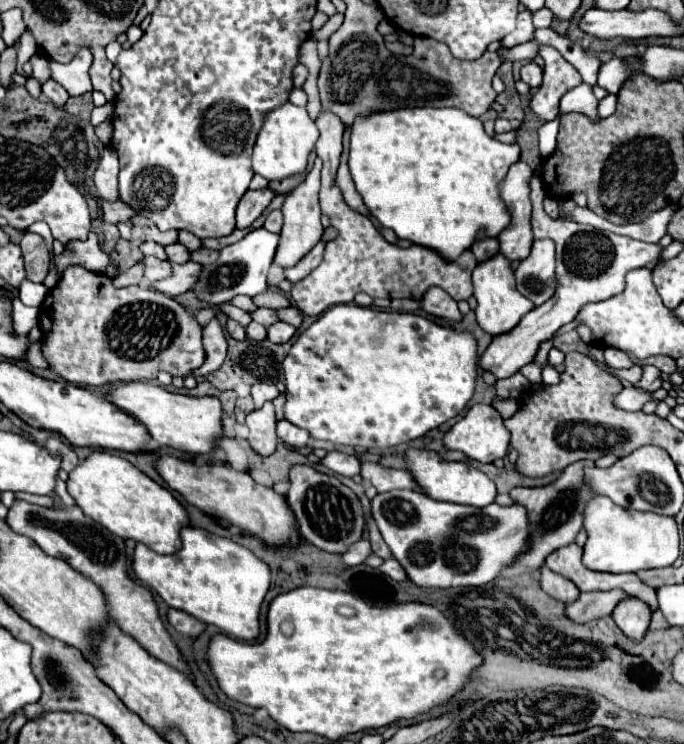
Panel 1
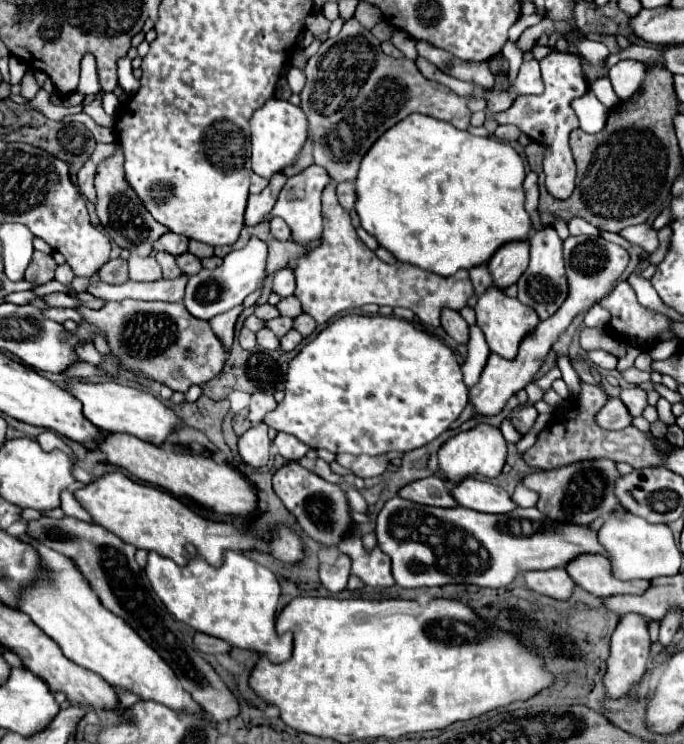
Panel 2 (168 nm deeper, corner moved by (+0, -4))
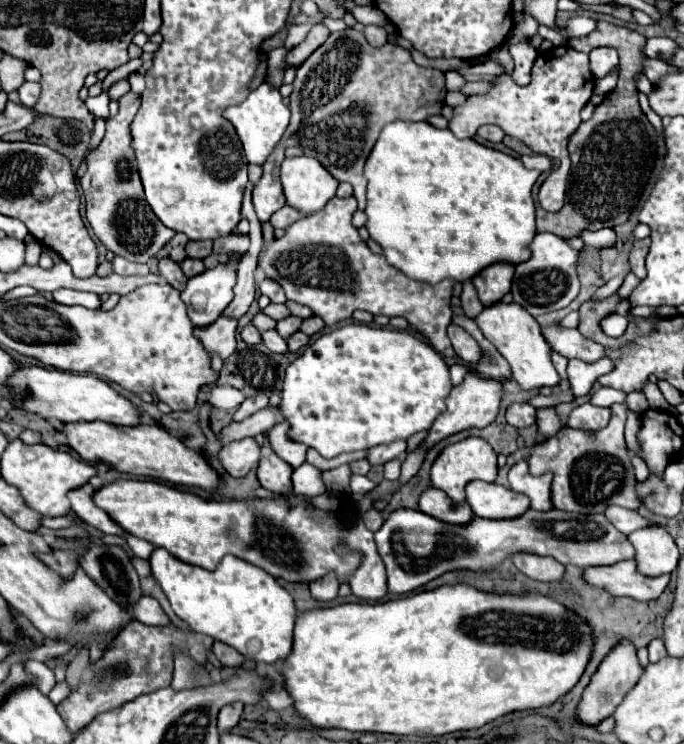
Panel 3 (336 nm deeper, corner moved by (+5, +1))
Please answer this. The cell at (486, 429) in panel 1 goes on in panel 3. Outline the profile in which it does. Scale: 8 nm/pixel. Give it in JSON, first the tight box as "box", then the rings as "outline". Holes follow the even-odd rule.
{"box":[432,437,496,501],"outline":[[[468,437],[460,443],[452,443],[440,451],[432,465],[432,485],[446,491],[452,501],[464,501],[464,487],[468,481],[482,479],[482,481],[494,481],[496,479],[496,451],[486,439],[480,437]]]}

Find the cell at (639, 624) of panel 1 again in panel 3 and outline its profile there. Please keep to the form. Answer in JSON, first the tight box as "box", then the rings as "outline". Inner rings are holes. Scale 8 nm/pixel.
{"box":[578,639,644,725],"outline":[[[620,639],[610,649],[610,653],[604,657],[604,661],[598,665],[598,669],[592,675],[588,687],[584,689],[582,701],[578,705],[578,717],[580,717],[580,721],[584,721],[588,725],[596,725],[602,719],[606,719],[608,715],[612,715],[614,709],[620,705],[620,701],[626,697],[626,693],[632,689],[632,685],[636,685],[636,681],[640,679],[642,673],[644,673],[644,667],[638,661],[636,647],[632,645],[630,639]]]}

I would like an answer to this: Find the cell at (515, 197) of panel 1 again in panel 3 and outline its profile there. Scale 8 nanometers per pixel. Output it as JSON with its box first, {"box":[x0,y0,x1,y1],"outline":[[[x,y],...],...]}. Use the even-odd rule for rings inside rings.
{"box":[472,261,514,305],"outline":[[[504,261],[488,265],[478,275],[474,275],[472,283],[478,289],[478,297],[480,297],[482,305],[500,301],[510,291],[512,277],[514,277],[514,265],[512,263],[508,265]]]}

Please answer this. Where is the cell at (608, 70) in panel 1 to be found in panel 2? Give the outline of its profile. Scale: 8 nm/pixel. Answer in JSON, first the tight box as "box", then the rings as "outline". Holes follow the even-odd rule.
{"box":[609,60,647,100],"outline":[[[619,60],[611,70],[609,70],[609,80],[613,84],[615,94],[619,96],[619,100],[627,100],[635,94],[635,90],[639,88],[641,80],[645,78],[647,70],[643,62],[637,60]]]}

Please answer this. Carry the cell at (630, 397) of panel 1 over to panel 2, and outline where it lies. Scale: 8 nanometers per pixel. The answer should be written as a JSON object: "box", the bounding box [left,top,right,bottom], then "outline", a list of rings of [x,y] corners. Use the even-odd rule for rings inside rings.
{"box":[597,398,631,430],"outline":[[[611,398],[597,412],[597,424],[601,428],[607,428],[607,430],[621,430],[621,428],[625,428],[625,426],[631,424],[631,418],[629,418],[623,402],[619,402],[619,398]]]}

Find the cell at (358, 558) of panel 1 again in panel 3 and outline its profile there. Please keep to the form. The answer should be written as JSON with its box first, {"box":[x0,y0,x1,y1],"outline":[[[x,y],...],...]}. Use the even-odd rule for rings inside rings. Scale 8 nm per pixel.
{"box":[310,573,340,601],"outline":[[[328,573],[326,577],[322,579],[316,579],[310,583],[310,593],[312,597],[320,599],[320,601],[330,601],[338,595],[338,587],[340,587],[340,581],[336,581],[336,573]]]}

